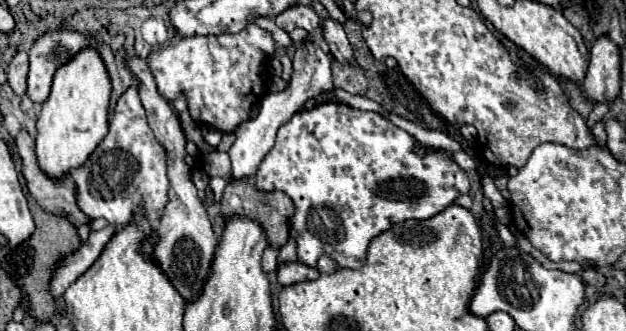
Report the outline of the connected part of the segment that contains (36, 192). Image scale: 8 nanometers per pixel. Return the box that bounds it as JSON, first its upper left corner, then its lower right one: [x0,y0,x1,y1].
[16,129,90,227]

